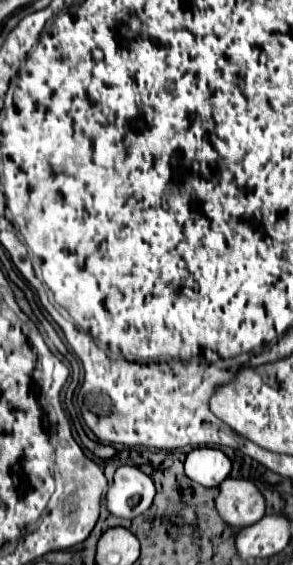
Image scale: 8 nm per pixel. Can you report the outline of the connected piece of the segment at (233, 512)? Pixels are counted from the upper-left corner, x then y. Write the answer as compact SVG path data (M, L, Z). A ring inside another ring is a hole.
M228 477L220 485L216 509L226 523L248 527L264 517L266 501L252 481Z

